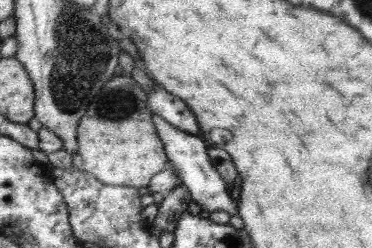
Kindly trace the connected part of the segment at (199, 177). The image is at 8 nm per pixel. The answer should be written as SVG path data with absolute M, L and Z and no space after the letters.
M152 113L151 122L155 126L157 137L161 140L164 154L167 156L167 166L172 169L174 175L178 177L181 185L189 193L189 198L193 203L199 205L203 211L226 211L229 215L237 214L236 202L233 202L227 184L209 163L206 154L206 143L199 135L188 134L171 127L167 121L157 117Z

